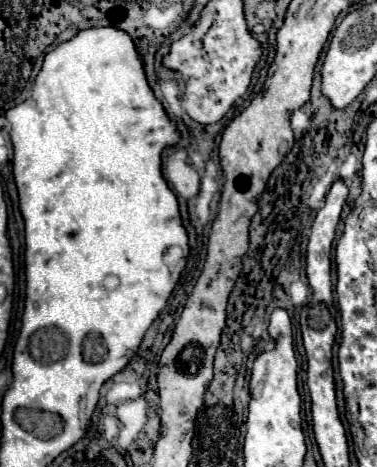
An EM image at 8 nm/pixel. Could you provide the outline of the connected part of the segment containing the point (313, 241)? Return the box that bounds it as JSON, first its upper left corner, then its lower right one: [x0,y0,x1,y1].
[305,180,347,306]

